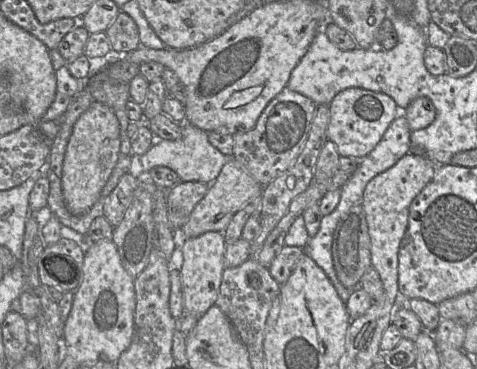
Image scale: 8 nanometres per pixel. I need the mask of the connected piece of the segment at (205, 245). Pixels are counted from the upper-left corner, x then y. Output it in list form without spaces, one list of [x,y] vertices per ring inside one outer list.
[[[218,231],[183,240],[180,273],[185,313],[201,317],[215,304],[225,269],[225,245],[224,236]]]

